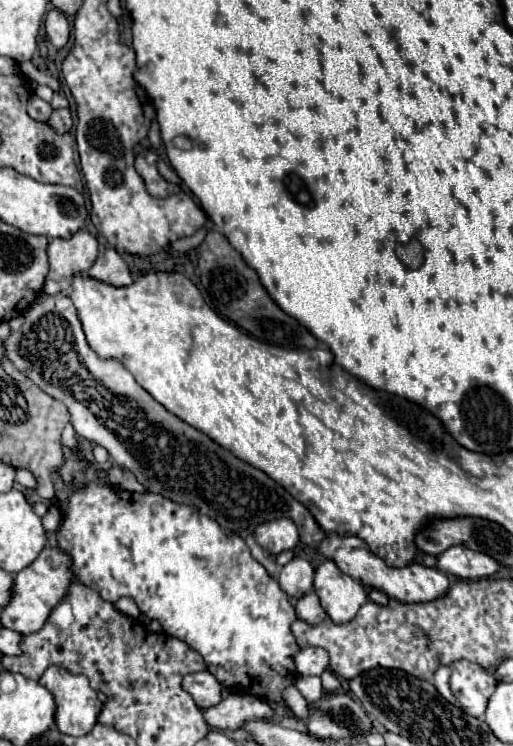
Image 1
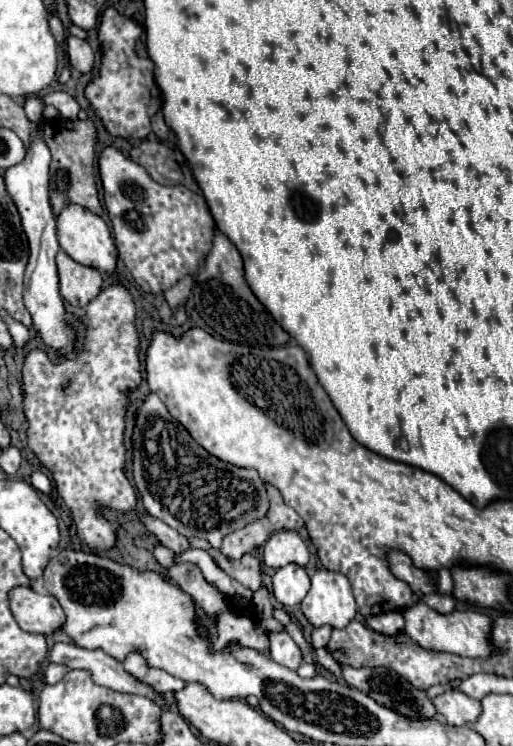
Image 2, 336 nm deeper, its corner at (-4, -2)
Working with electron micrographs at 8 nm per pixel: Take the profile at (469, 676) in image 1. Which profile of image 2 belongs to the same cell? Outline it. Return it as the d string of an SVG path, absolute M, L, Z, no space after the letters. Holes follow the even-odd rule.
M447 690L433 700L437 712L453 726L473 724L481 714L481 702L461 690Z

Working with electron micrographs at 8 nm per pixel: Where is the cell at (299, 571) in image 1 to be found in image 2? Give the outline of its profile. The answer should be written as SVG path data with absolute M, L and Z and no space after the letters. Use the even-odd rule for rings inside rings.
M287 564L283 568L277 568L273 576L273 596L287 608L301 604L301 600L309 592L309 586L311 580L305 568L299 564Z

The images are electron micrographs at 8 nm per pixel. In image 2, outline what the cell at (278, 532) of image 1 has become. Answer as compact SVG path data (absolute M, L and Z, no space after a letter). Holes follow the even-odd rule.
M281 530L265 542L263 560L271 568L281 568L291 562L305 566L309 562L309 548L297 532Z

